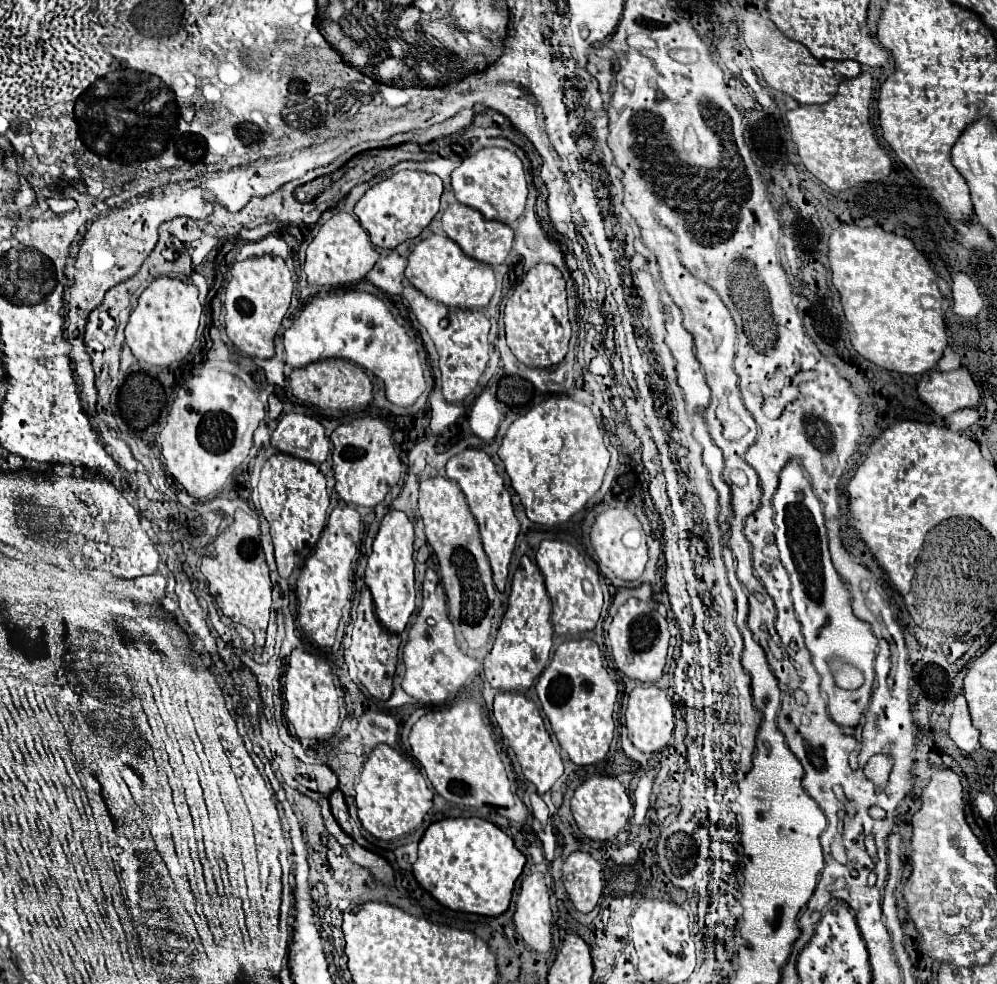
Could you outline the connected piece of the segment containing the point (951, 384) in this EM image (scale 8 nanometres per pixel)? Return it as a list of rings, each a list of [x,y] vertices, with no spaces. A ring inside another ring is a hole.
[[[963,367],[951,373],[925,373],[917,385],[917,395],[931,411],[941,417],[947,417],[957,409],[975,407],[979,403],[979,389],[971,373]]]

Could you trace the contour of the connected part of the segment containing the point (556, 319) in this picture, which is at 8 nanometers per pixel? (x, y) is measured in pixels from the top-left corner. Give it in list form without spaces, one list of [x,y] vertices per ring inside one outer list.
[[[539,263],[527,271],[505,305],[505,335],[513,355],[527,367],[551,367],[563,361],[571,339],[571,323],[567,317],[565,279],[559,269]]]

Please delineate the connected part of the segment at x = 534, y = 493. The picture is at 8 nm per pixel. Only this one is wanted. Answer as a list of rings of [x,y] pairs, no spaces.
[[[551,397],[515,419],[503,437],[499,457],[505,463],[505,471],[511,477],[513,489],[521,497],[527,517],[541,525],[559,525],[579,513],[599,491],[609,465],[609,451],[591,409],[569,397]]]

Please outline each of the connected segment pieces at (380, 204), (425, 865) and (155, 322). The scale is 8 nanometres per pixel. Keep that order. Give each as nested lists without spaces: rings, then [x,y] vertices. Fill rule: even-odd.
[[[399,171],[393,177],[373,185],[355,205],[361,227],[369,233],[377,247],[395,249],[407,239],[415,239],[439,211],[439,197],[443,193],[441,179],[423,171]]]
[[[459,817],[441,819],[427,827],[423,839],[419,841],[413,873],[419,885],[441,905],[453,911],[497,917],[507,911],[515,881],[523,867],[525,855],[497,825],[481,817]]]
[[[159,277],[139,297],[135,311],[125,327],[125,339],[133,355],[149,365],[171,365],[181,361],[197,339],[203,307],[197,299],[197,287],[183,279]]]

